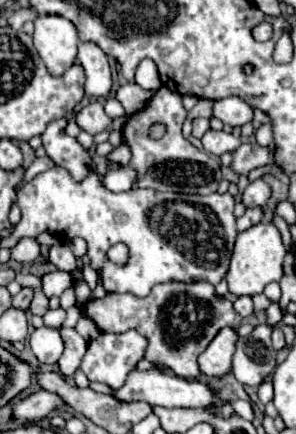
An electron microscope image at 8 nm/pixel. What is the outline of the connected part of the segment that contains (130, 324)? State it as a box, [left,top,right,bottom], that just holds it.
[86,281,242,379]

